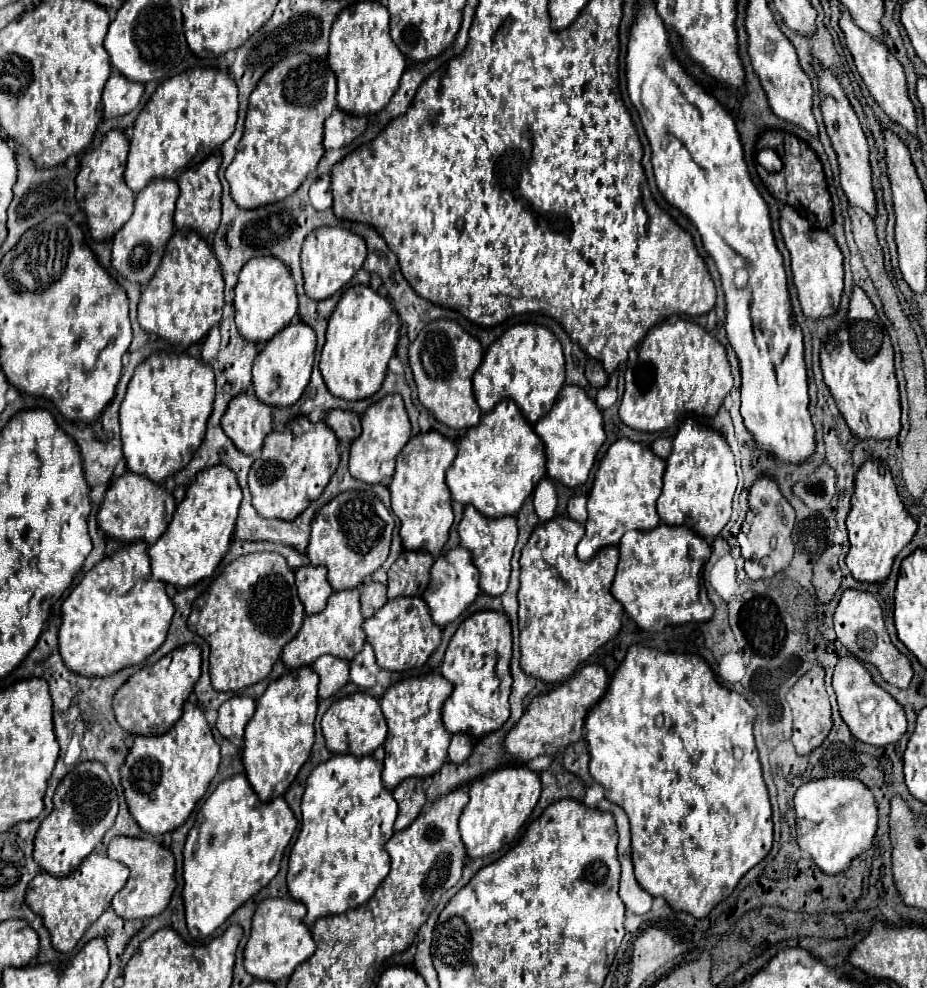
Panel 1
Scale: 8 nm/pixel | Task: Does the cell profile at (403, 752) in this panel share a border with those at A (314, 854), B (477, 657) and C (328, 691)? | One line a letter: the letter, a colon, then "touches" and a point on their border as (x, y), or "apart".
A: touches (381, 778)
B: touches (445, 702)
C: apart

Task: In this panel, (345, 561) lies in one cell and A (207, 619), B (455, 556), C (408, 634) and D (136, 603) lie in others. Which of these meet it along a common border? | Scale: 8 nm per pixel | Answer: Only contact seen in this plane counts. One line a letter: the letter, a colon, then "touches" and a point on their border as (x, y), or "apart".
A: apart
B: apart
C: apart
D: apart

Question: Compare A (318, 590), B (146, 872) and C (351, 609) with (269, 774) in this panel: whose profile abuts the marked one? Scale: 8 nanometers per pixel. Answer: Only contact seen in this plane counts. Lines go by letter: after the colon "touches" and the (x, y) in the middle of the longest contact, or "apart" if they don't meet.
A: apart
B: apart
C: touches (300, 667)

